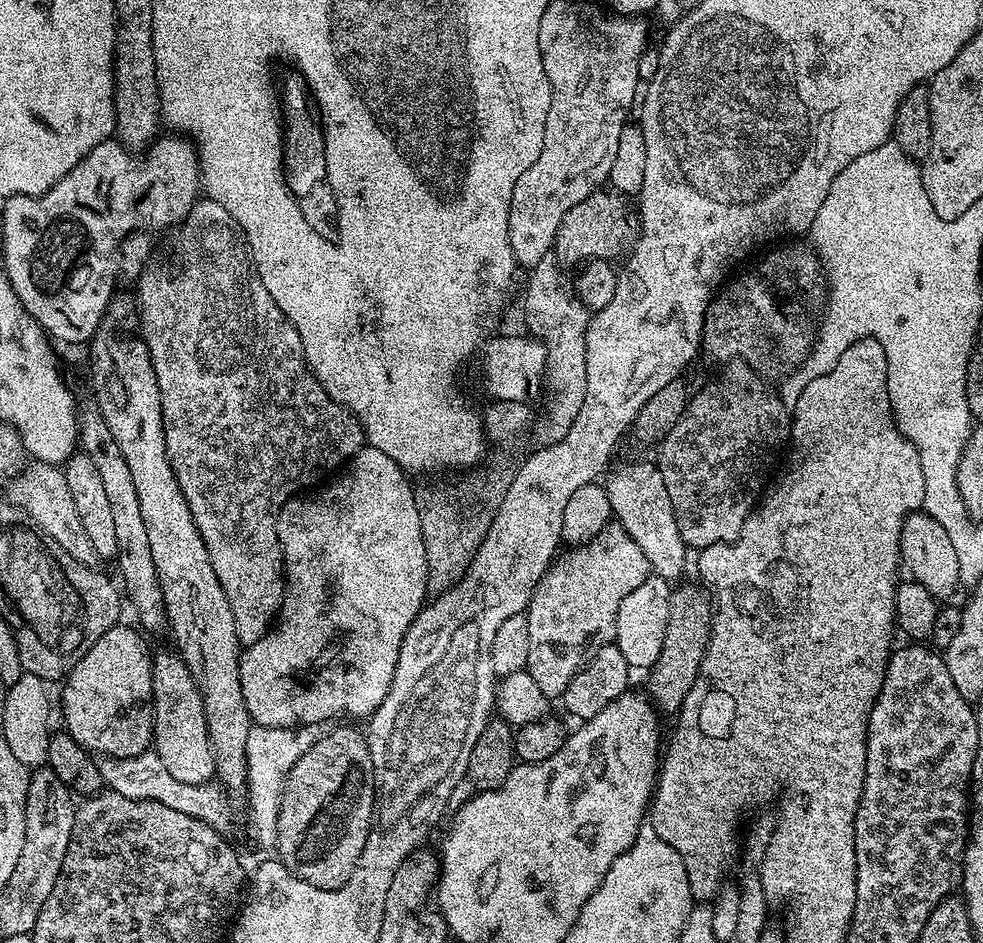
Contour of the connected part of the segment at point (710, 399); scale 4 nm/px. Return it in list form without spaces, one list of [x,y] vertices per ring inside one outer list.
[[[737,359],[735,362],[729,363],[725,368],[728,369],[721,374],[720,380],[714,381],[709,388],[702,389],[697,396],[695,393],[689,399],[687,409],[684,415],[680,417],[680,421],[669,429],[658,441],[660,453],[654,457],[655,463],[662,474],[662,482],[666,482],[666,494],[670,494],[670,506],[674,510],[674,518],[678,522],[678,534],[682,538],[684,545],[689,549],[693,548],[693,550],[699,550],[706,546],[714,546],[715,544],[731,544],[733,540],[738,538],[738,534],[742,530],[746,518],[757,507],[758,501],[765,491],[764,479],[767,478],[768,471],[771,470],[772,463],[775,462],[776,455],[780,452],[780,447],[786,444],[790,436],[789,409],[785,408],[775,391],[768,392],[767,386],[756,377],[757,369],[742,359]]]

